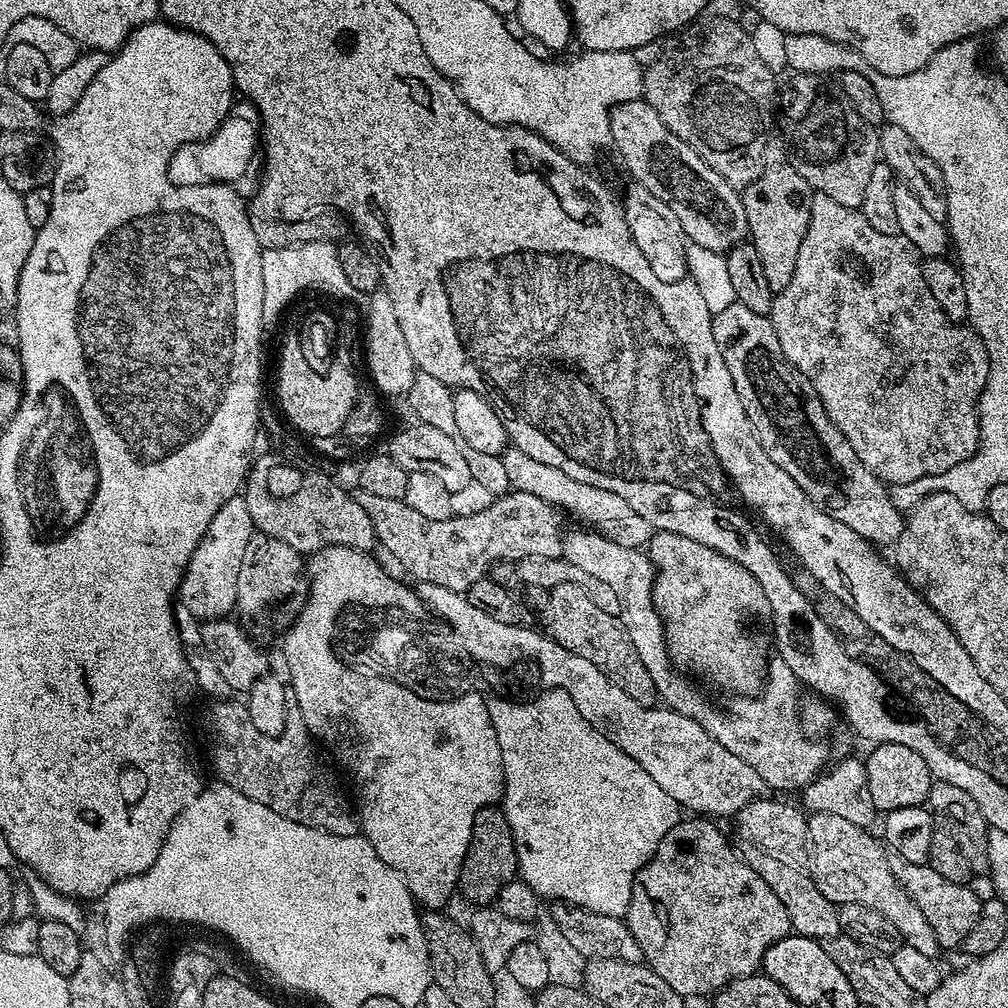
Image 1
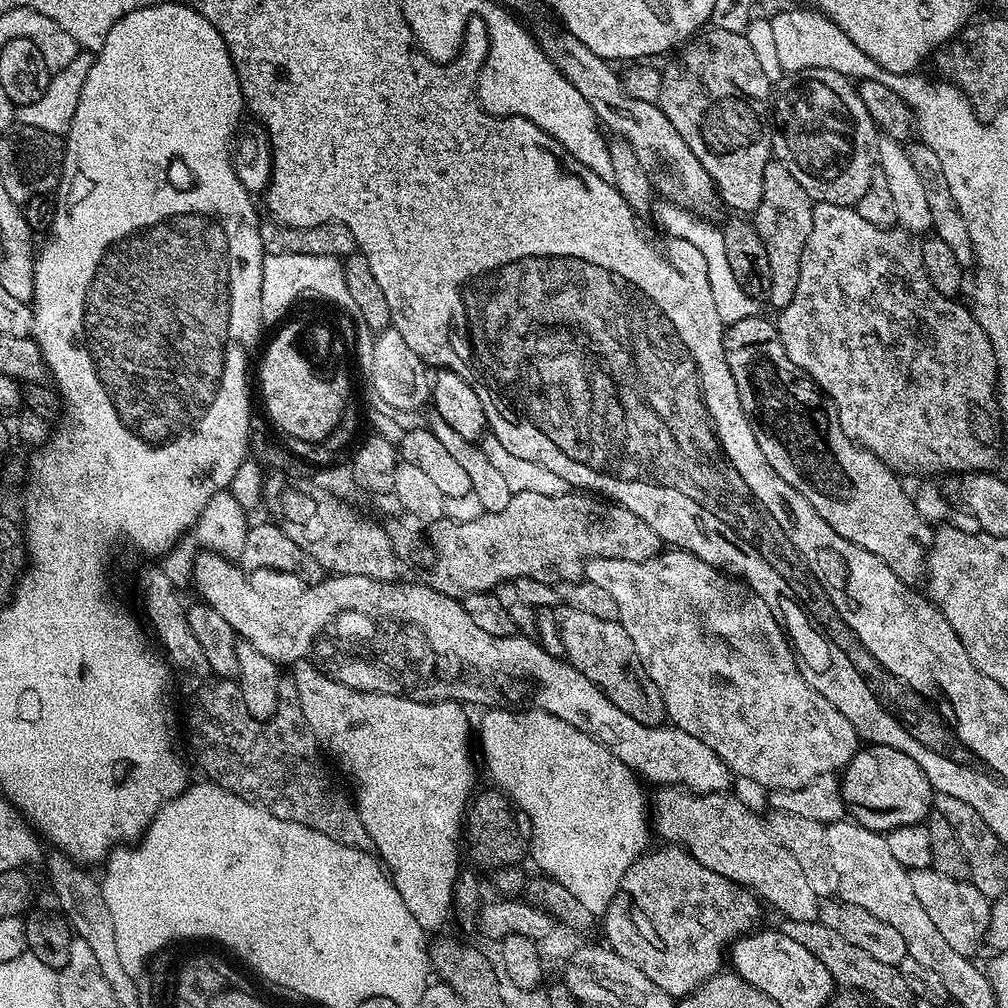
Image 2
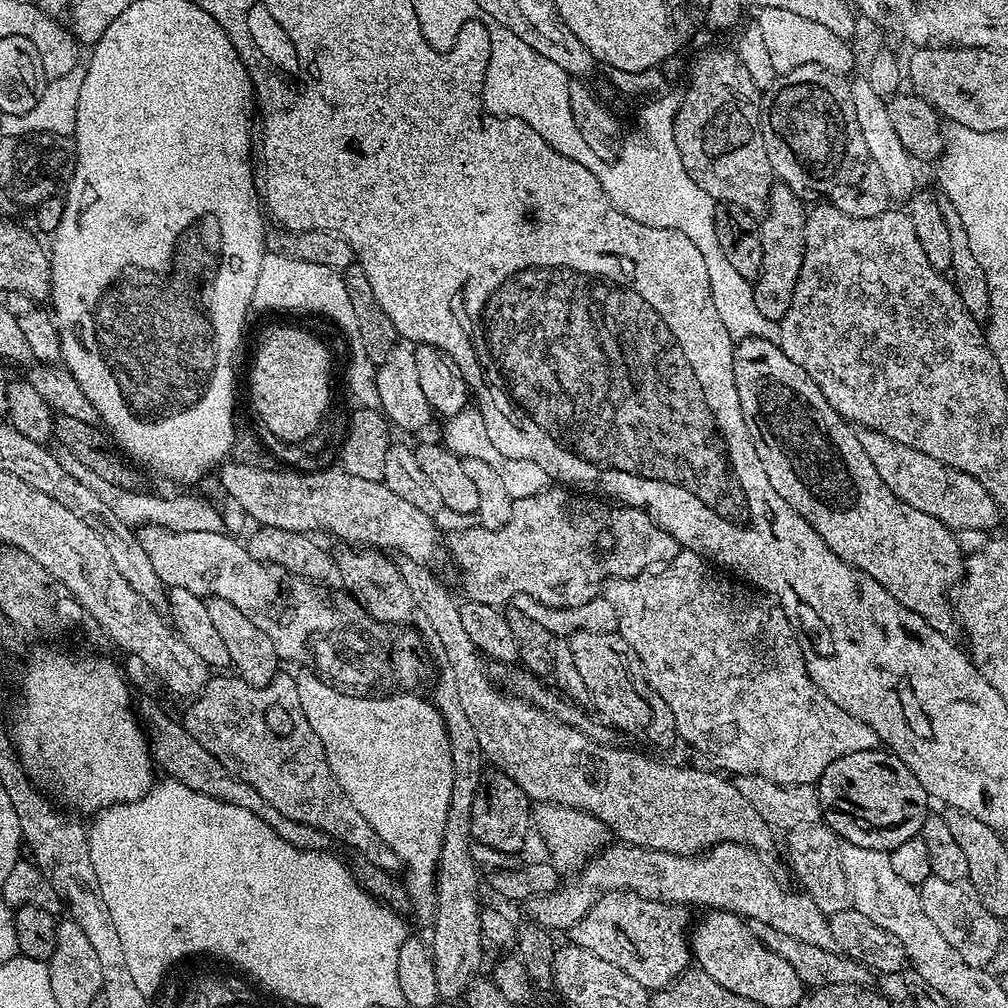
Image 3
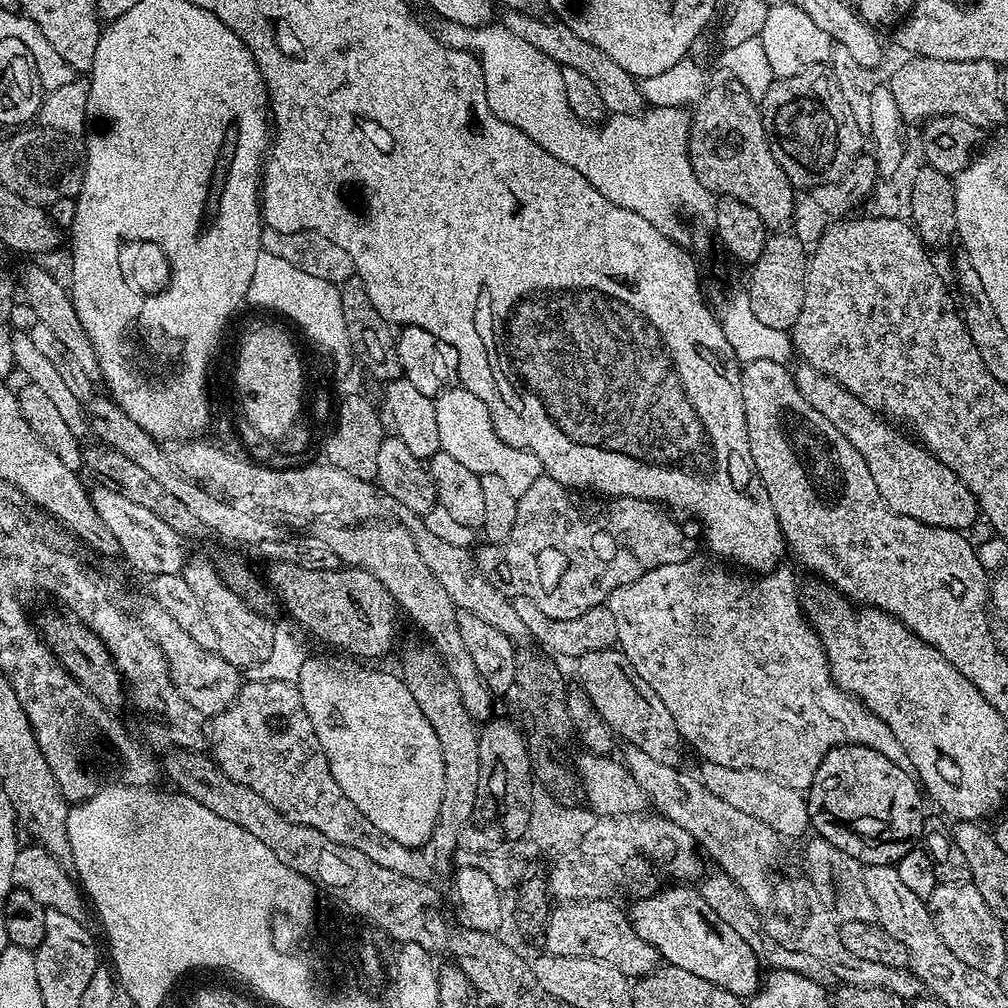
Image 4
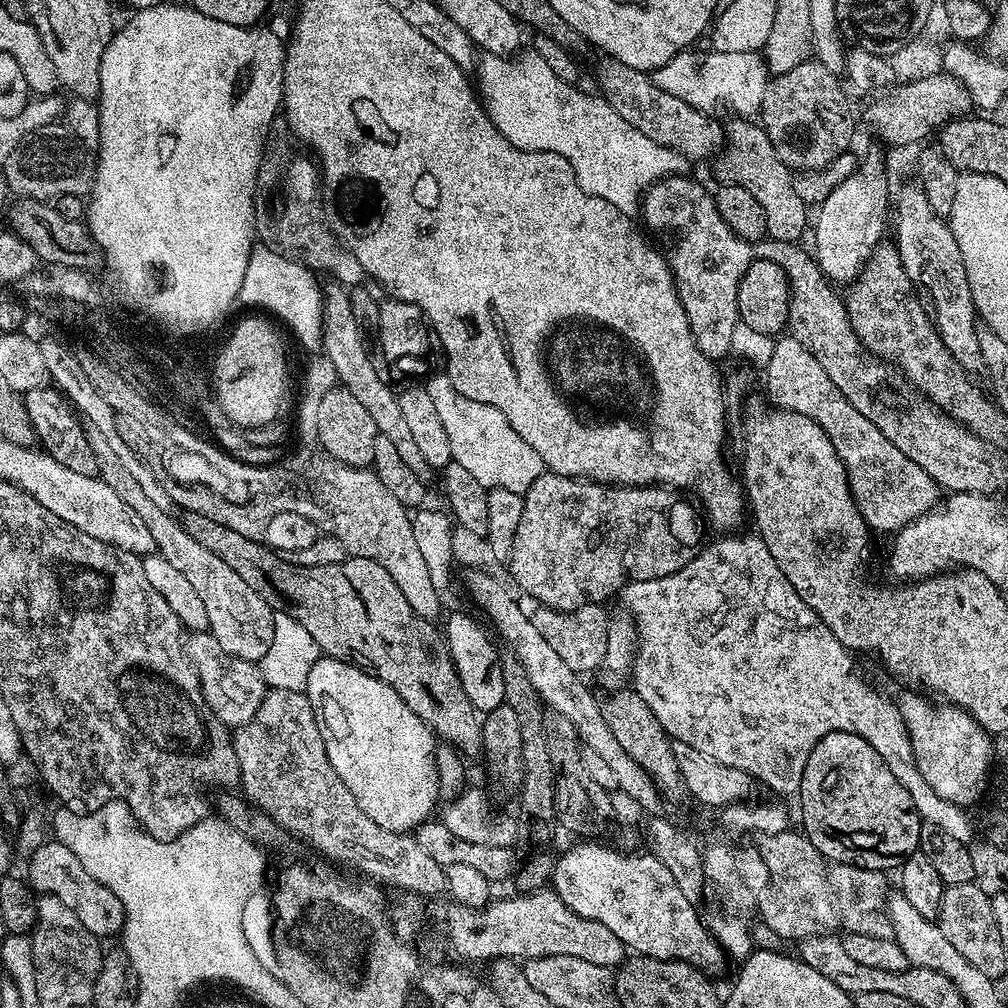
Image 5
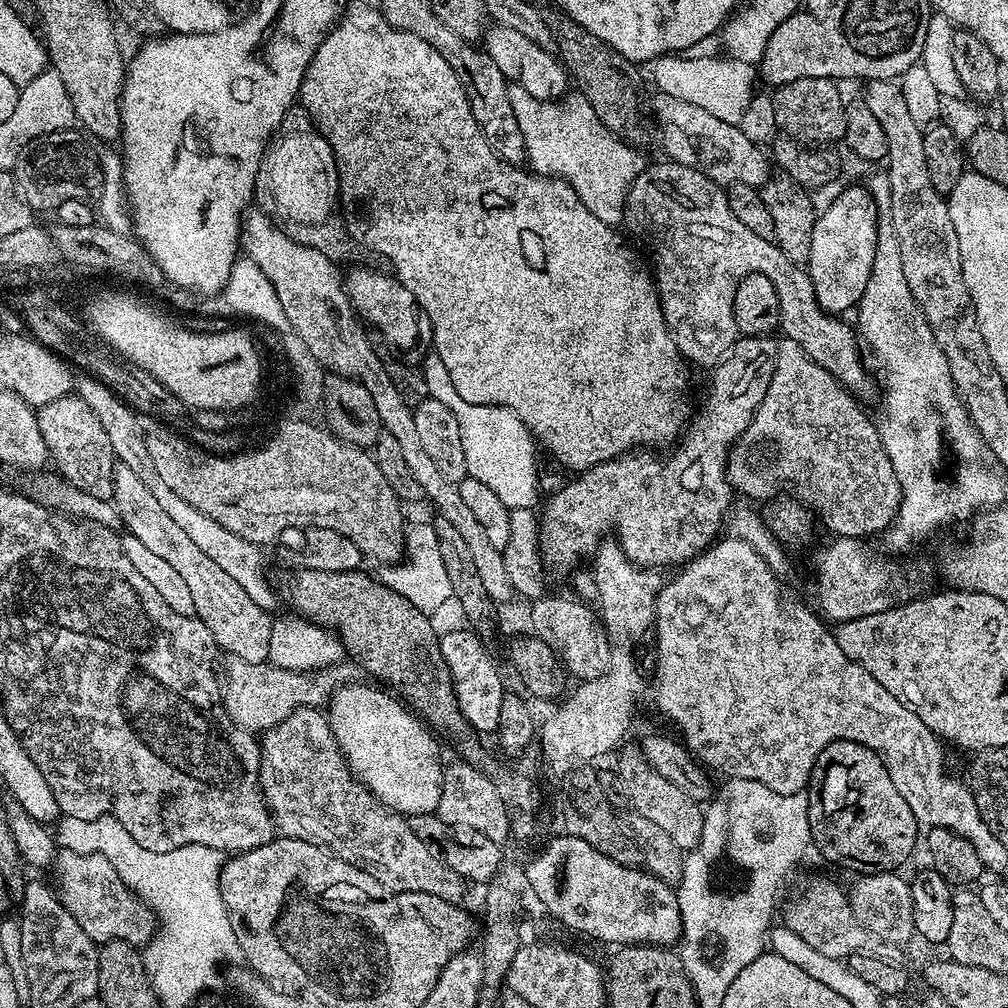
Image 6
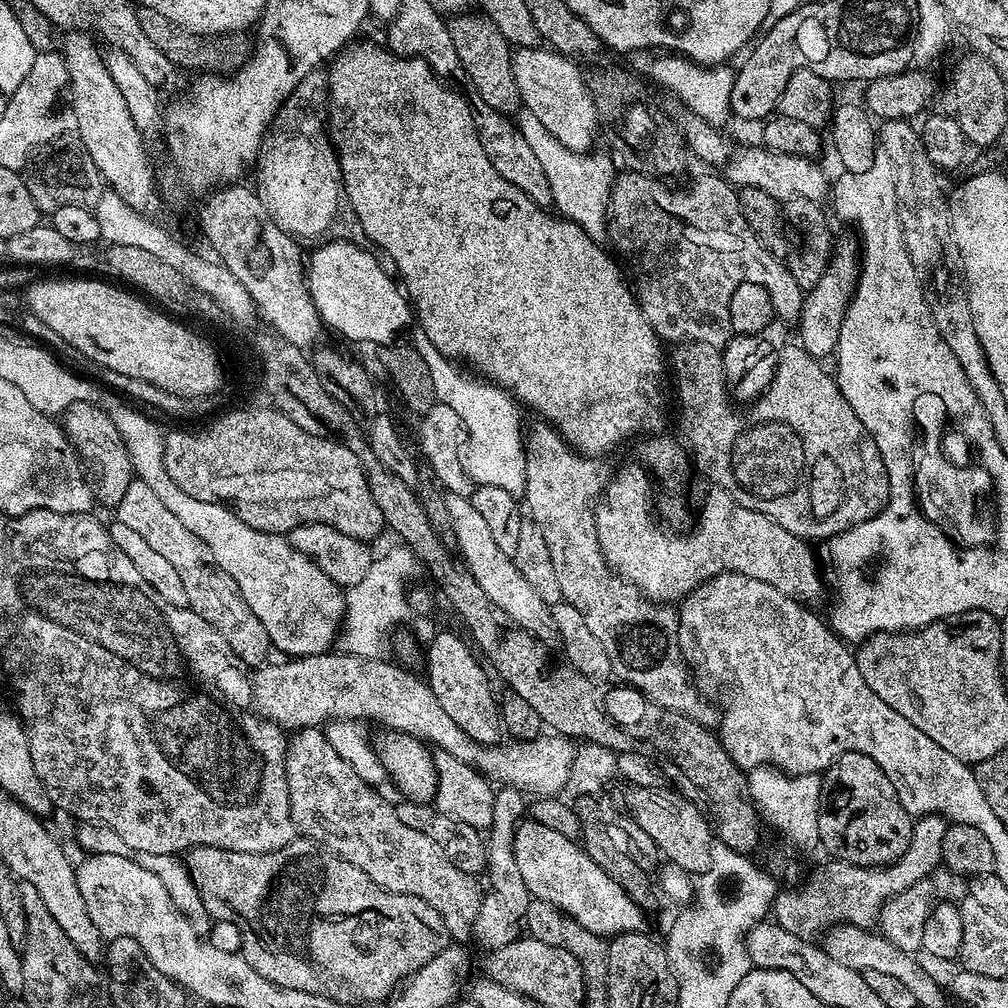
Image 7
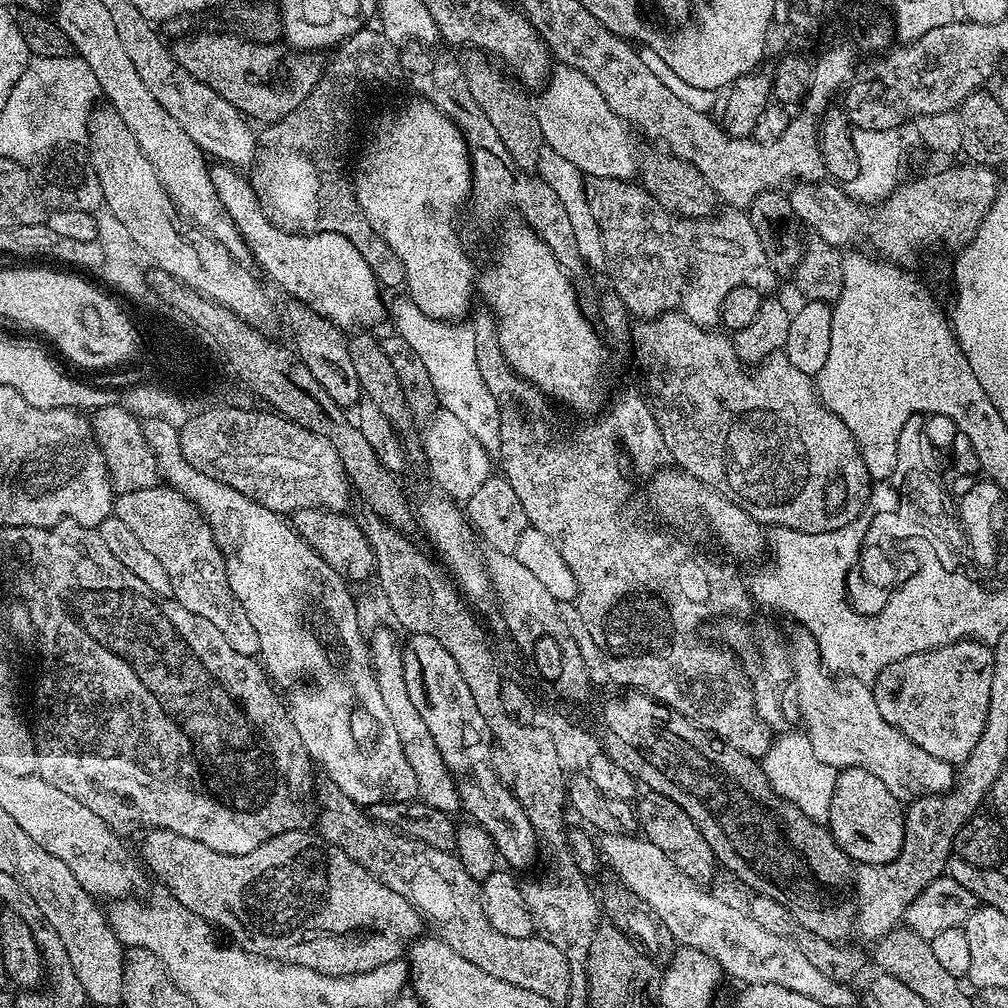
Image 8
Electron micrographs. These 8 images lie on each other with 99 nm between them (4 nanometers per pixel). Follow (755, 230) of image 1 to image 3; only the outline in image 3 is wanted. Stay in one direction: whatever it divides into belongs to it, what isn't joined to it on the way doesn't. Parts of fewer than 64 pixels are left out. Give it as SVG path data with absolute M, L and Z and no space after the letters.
M773 183L768 199L768 210L760 220L762 234L762 270L754 282L752 293L754 304L766 318L777 322L784 319L786 310L794 302L794 286L798 286L798 274L802 270L802 258L806 250L806 222L809 209L804 208L801 193L790 190L790 186Z

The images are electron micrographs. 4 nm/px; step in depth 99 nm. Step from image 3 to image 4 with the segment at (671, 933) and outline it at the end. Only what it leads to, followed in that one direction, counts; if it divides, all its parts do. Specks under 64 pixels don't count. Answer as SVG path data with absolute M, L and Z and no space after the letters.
M611 899L560 902L551 909L542 935L543 951L554 956L573 956L606 962L622 975L639 978L656 971L658 957L654 946L642 942L632 928L630 916Z

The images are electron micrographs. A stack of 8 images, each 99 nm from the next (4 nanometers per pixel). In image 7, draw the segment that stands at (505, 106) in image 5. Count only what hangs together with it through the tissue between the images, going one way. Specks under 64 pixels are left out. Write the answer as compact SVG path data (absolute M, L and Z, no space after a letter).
M524 110L519 116L518 127L522 138L526 138L530 150L534 150L534 155L546 173L546 182L550 182L555 211L561 217L576 223L592 240L603 241L608 223L608 199L614 179L611 162L604 156L571 152L562 146L562 142L558 142L558 138L554 138L554 134L550 134L550 130L546 130L546 126L542 126L542 122L538 122L538 118L534 118L534 114Z

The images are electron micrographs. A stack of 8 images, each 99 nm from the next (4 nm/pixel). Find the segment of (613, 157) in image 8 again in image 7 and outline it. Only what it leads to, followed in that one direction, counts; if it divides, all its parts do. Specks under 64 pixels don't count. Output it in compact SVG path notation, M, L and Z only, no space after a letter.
M547 46L534 48L517 47L512 53L514 78L518 82L520 103L562 146L571 152L587 153L588 148L596 140L598 117L596 114L596 99L588 88L586 76L580 73L575 59L566 57L560 52L554 52Z

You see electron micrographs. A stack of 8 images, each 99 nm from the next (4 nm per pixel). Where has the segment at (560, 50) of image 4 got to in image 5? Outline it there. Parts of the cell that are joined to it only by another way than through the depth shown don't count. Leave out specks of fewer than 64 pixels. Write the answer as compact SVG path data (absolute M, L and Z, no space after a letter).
M611 58L601 61L596 68L596 80L600 83L599 95L610 106L614 106L614 110L618 110L618 114L622 114L622 118L626 118L626 122L634 126L634 130L646 134L646 138L662 146L684 153L692 162L708 159L711 161L725 147L725 129L718 121L711 120L712 116L707 111L700 111L681 98L666 93L655 85L649 73L639 72Z

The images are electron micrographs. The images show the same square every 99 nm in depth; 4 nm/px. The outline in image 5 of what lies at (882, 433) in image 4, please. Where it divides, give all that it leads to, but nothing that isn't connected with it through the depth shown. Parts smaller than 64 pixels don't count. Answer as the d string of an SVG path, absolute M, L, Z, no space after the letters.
M784 334L775 341L774 354L766 365L766 372L768 372L769 396L767 399L775 407L785 408L788 412L797 412L818 422L818 426L822 426L822 430L826 430L826 434L832 439L834 450L844 463L856 509L863 514L873 533L895 534L910 522L917 520L919 516L933 511L941 503L942 489L934 482L934 478L930 478L930 474L926 474L926 470L922 470L918 462L910 462L910 458L906 458L906 454L902 454L902 450L898 450L898 446L894 446L894 442L890 442L890 438L886 438L886 434L882 434L882 430L878 430L878 426L874 426L870 418L862 418L862 414L858 414L858 410L854 410L854 406L850 406L850 402L842 398L842 390L838 390L838 386L830 382L830 377L827 376L826 370L822 370L818 358L814 358L814 354L810 354L810 350L806 350L806 346L798 342L798 338Z

